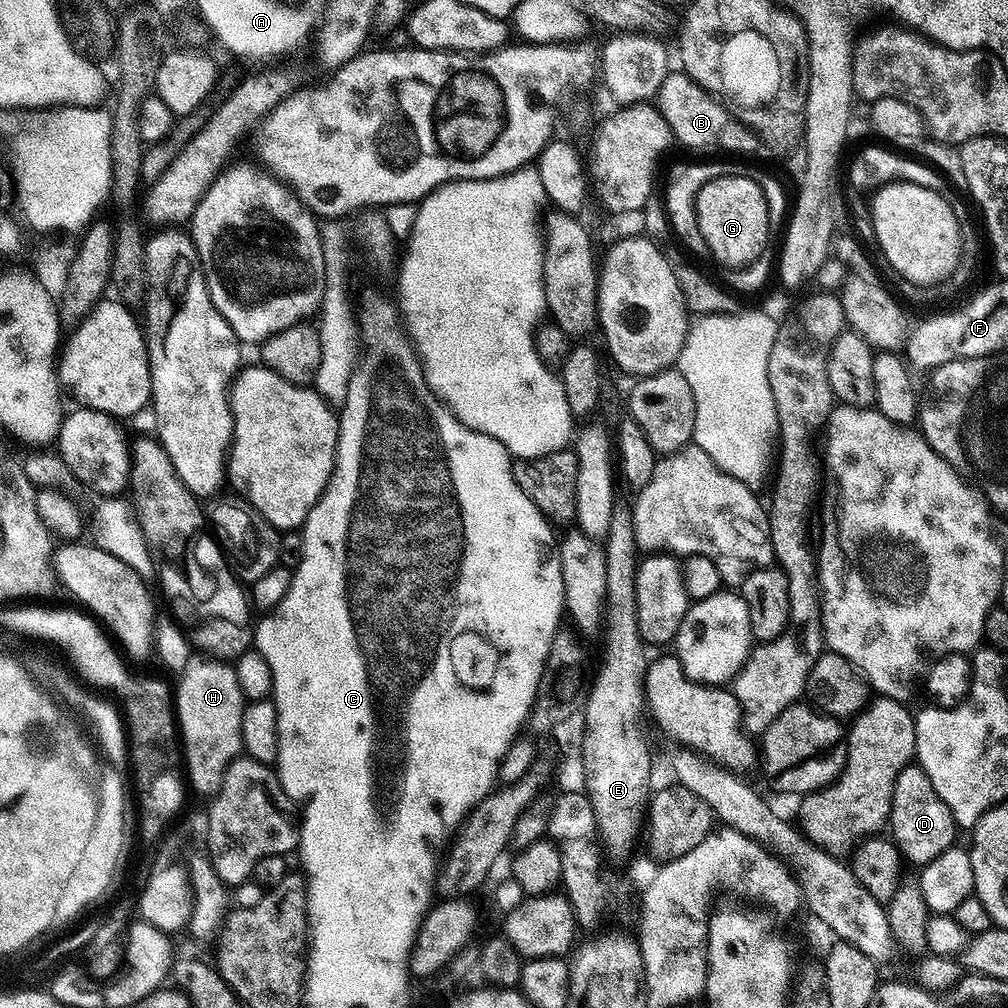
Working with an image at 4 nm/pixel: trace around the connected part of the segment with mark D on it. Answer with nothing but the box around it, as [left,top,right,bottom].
[888,766,958,866]

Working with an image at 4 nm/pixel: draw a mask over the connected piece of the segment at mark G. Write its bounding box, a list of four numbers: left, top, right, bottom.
[697,176,772,268]

